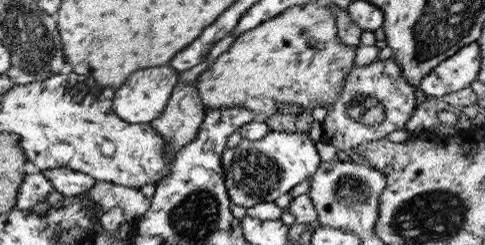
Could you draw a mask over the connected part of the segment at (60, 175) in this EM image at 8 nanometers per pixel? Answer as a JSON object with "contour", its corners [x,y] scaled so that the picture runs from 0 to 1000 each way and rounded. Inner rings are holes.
{"contour":[[[136,678],[91,690],[85,706],[103,735],[113,776],[126,784],[132,804],[163,800],[186,776],[198,743],[196,727],[190,727],[186,710],[144,694]]]}

